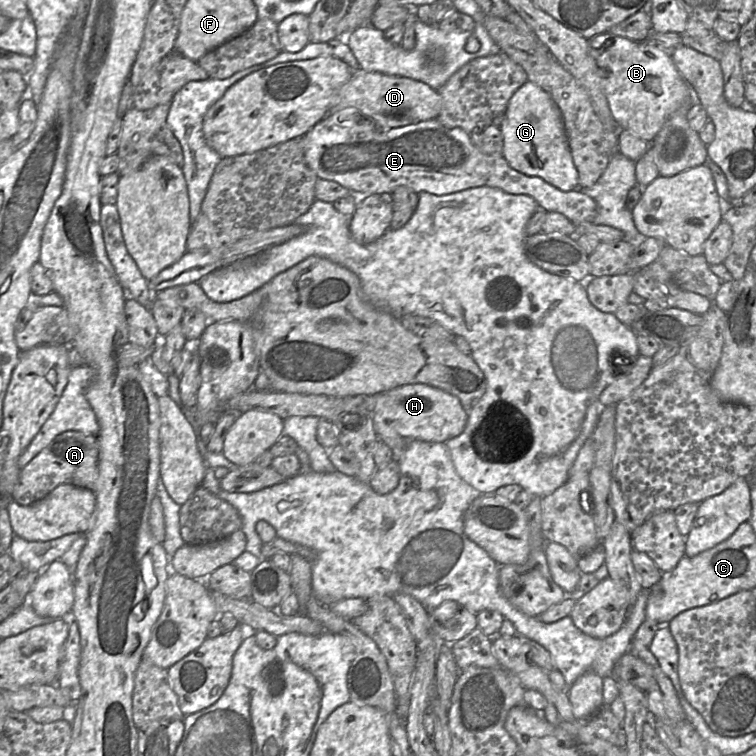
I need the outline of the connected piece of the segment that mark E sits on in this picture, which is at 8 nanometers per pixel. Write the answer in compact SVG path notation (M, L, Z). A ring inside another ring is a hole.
M345 108L342 110L331 111L325 118L319 121L315 126L313 126L304 136L302 136L302 146L304 148L305 160L309 168L315 172L318 178L333 180L340 185L346 187L350 190L351 194L356 196L358 195L367 195L367 194L379 194L386 195L389 197L389 194L398 186L406 186L417 193L420 192L429 192L435 195L443 195L454 193L469 188L479 187L479 186L490 186L499 188L507 193L511 194L524 194L534 198L539 208L543 209L546 212L559 212L565 215L576 227L582 223L592 222L595 216L597 215L598 206L597 203L589 196L584 194L581 190L572 190L572 191L562 191L553 185L547 183L540 177L528 176L523 173L520 173L513 169L509 163L505 160L502 155L489 155L481 152L472 142L470 135L465 130L459 127L449 128L443 125L437 118L416 122L413 124L397 127L397 128L379 128L373 120L367 118L361 114L361 112L356 108Z

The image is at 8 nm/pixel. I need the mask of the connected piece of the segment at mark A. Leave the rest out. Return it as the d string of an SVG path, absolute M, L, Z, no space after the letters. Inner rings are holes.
M73 430L63 432L20 469L19 479L11 499L20 505L29 505L47 496L60 484L72 484L95 491L98 458L97 436Z

